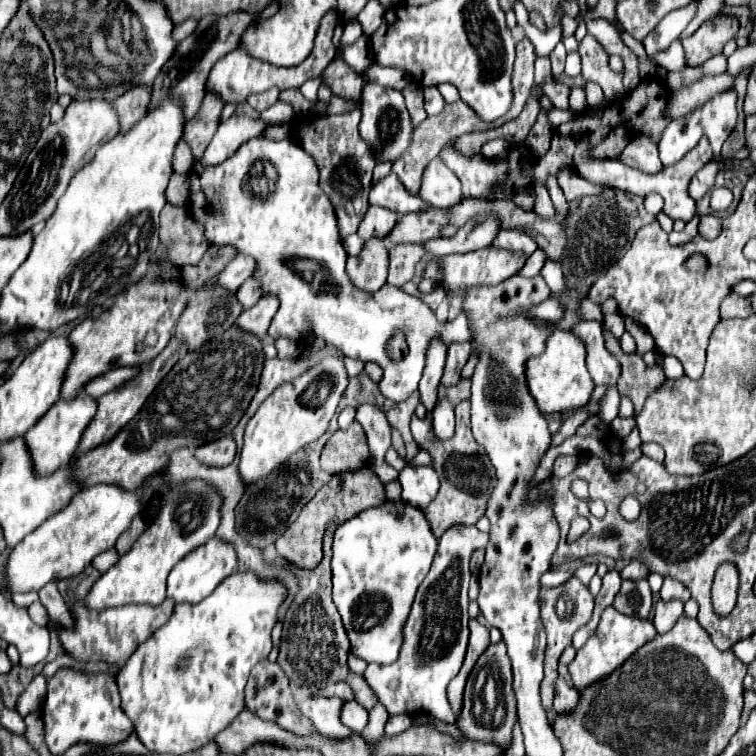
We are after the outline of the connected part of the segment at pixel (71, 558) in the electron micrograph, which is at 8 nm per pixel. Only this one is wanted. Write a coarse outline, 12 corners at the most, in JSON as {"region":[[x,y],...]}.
{"region":[[142,491],[76,493],[14,547],[10,591],[84,571],[140,513]]}

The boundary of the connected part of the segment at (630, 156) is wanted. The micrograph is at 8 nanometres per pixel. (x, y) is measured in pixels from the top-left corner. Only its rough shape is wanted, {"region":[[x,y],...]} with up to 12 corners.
{"region":[[632,135],[614,157],[644,173],[658,173],[656,143],[646,135]]}

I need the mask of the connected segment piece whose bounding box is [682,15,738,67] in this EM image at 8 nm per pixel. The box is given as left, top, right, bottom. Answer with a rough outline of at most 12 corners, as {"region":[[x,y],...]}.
{"region":[[716,15],[682,41],[686,65],[722,53],[738,31],[734,17]]}

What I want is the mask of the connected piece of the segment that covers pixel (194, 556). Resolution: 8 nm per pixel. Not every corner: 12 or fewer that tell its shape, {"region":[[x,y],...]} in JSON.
{"region":[[208,539],[168,575],[168,597],[198,603],[238,567],[232,543]]}

